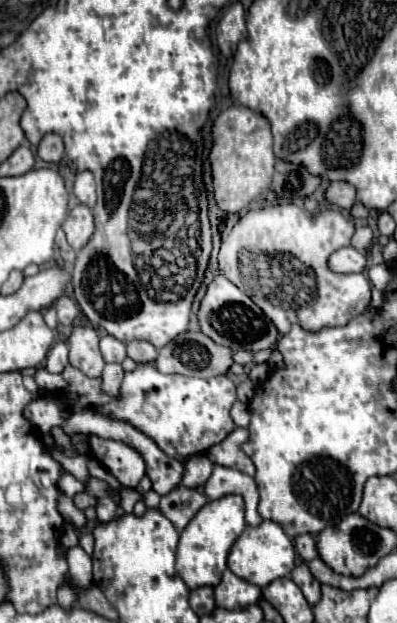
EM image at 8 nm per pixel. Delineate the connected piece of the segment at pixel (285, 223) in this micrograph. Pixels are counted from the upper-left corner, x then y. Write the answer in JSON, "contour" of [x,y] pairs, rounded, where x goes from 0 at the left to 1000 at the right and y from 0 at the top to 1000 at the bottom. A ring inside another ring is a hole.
{"contour":[[[690,327],[660,337],[630,337],[620,347],[599,353],[579,379],[554,395],[549,408],[554,440],[569,443],[584,456],[594,456],[620,475],[630,475],[635,485],[650,488],[660,501],[695,520],[705,536],[725,533],[736,520],[756,520],[781,533],[801,533],[816,523],[866,523],[892,507],[912,504],[937,482],[932,449],[917,446],[917,440],[846,440],[831,437],[821,427],[826,411],[846,398],[856,398],[856,388],[882,388],[887,376],[892,376],[887,347],[872,347],[861,340],[811,337],[781,343],[776,337],[746,327]],[[715,408],[751,417],[736,437],[720,433],[720,440],[715,440]]]}

